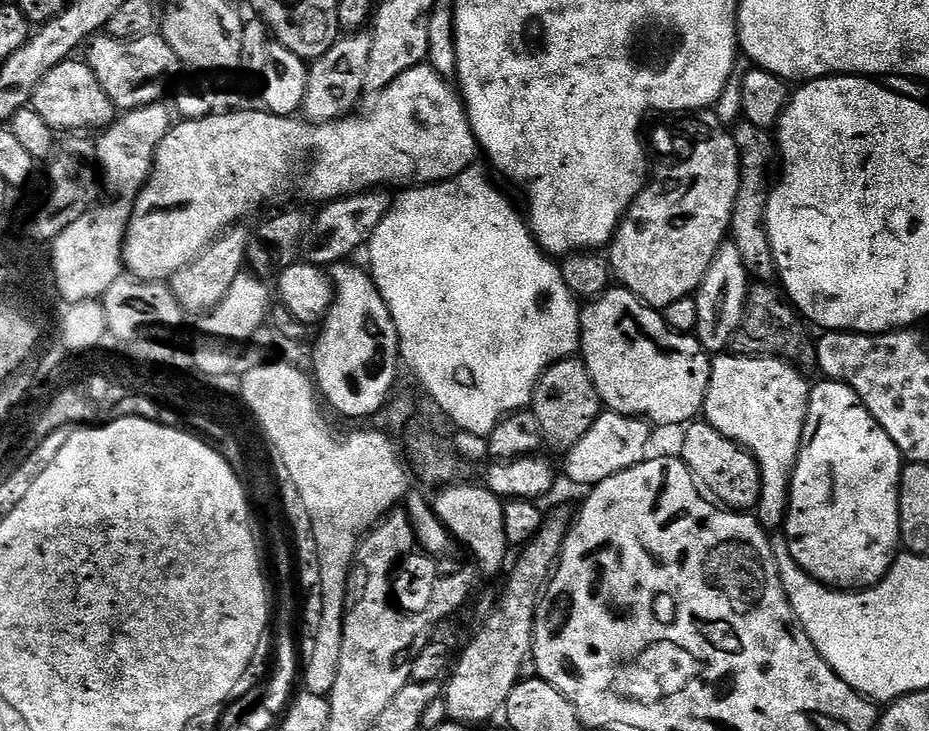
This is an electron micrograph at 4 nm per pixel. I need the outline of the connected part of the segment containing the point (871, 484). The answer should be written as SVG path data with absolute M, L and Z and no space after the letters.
M821 379L821 384L813 383L808 394L808 413L804 423L804 433L800 443L800 453L796 459L796 468L792 471L792 484L788 488L788 515L784 517L782 525L783 535L788 542L788 549L794 562L809 576L819 580L825 586L836 590L863 590L880 583L892 567L892 561L897 555L900 539L900 473L902 471L902 457L898 446L890 442L890 434L878 426L878 422L866 410L862 398L843 380Z

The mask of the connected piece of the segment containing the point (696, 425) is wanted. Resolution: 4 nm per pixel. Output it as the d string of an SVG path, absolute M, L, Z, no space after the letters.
M703 418L689 423L683 432L684 441L680 444L678 456L690 470L693 482L707 493L715 503L729 510L755 509L760 502L760 467L756 459L741 444L735 444L733 440L726 438L726 434L718 434L718 430L714 430L714 426L710 426Z

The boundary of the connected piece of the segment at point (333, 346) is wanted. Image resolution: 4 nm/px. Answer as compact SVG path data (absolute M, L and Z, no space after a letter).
M341 262L331 265L330 279L334 293L332 306L318 328L320 337L316 340L316 353L312 356L311 371L314 373L314 383L319 395L326 401L329 409L332 407L338 415L349 416L352 420L364 420L367 416L382 411L383 408L385 411L393 395L396 367L401 367L402 364L398 330L394 326L394 318L390 318L390 310L382 294L365 269L363 272L362 269L355 268L352 262Z

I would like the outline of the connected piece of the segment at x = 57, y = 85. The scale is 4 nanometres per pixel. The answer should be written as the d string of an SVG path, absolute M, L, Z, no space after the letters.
M69 58L64 60L58 66L54 66L54 70L50 70L50 74L46 74L42 78L42 82L38 82L38 86L32 95L31 107L42 118L42 122L46 122L54 130L61 128L61 133L72 134L77 130L88 130L84 128L96 128L95 130L103 130L117 119L118 109L113 104L112 99L106 94L106 90L102 90L102 86L98 82L98 78L94 74L94 70L83 59Z

